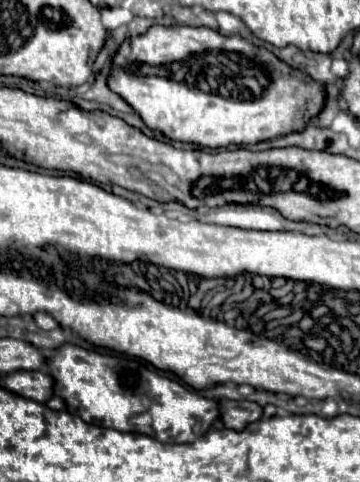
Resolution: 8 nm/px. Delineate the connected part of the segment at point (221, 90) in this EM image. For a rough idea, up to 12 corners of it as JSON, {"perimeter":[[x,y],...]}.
{"perimeter":[[208,27],[124,41],[108,85],[210,149],[302,131],[324,83]]}

